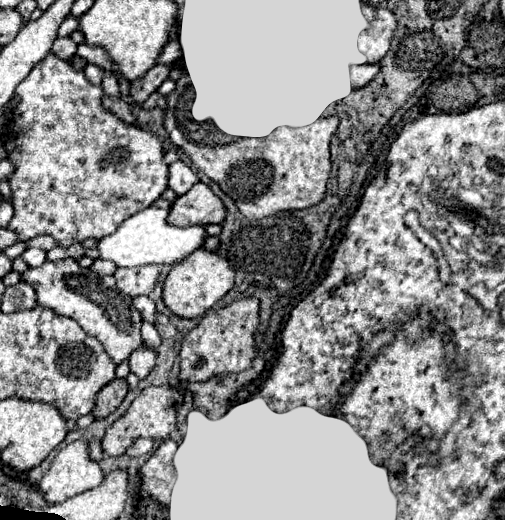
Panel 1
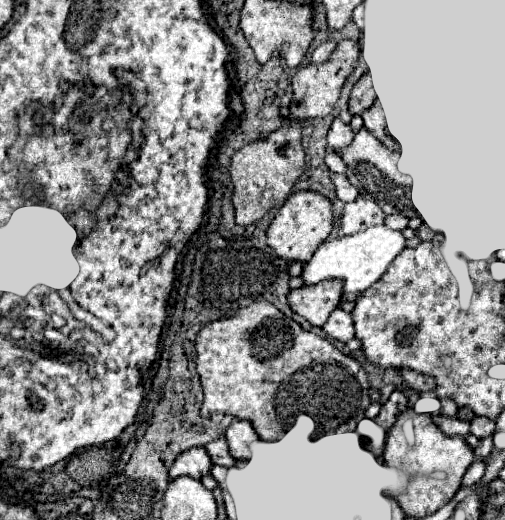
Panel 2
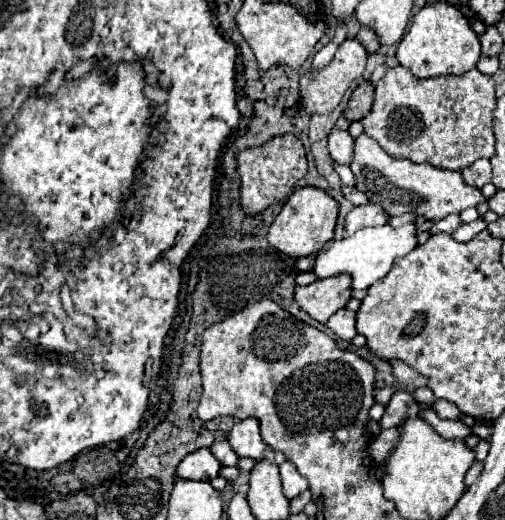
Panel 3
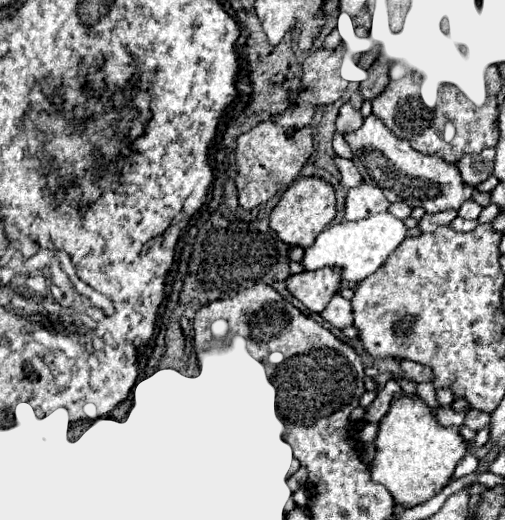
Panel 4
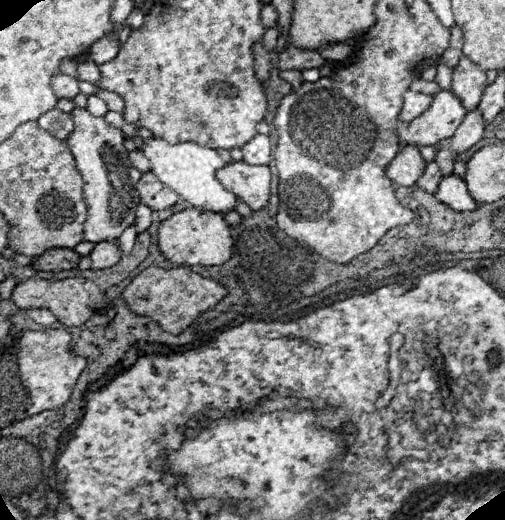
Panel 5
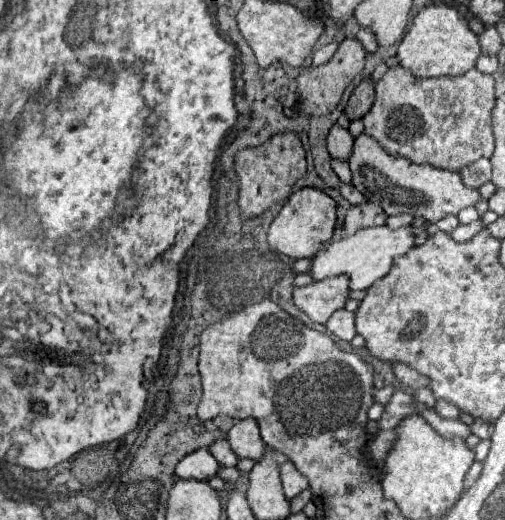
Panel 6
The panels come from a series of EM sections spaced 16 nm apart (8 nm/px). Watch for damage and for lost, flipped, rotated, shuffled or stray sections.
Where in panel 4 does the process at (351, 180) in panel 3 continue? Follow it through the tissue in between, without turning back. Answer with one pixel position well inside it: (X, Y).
(339, 147)

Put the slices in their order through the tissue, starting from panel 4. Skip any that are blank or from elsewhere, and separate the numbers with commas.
4, 2, 1, 5, 6, 3

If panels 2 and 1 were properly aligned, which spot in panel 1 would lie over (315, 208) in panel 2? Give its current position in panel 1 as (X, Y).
(180, 297)

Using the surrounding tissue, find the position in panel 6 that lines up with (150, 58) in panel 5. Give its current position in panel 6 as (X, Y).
(478, 287)

